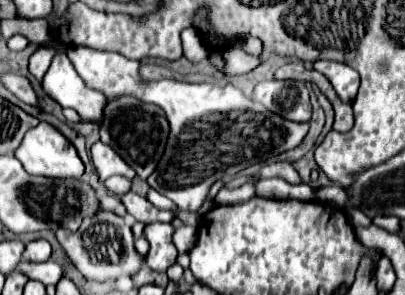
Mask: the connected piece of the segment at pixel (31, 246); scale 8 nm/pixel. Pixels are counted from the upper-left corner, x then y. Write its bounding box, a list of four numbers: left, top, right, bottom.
[22,239,52,263]

